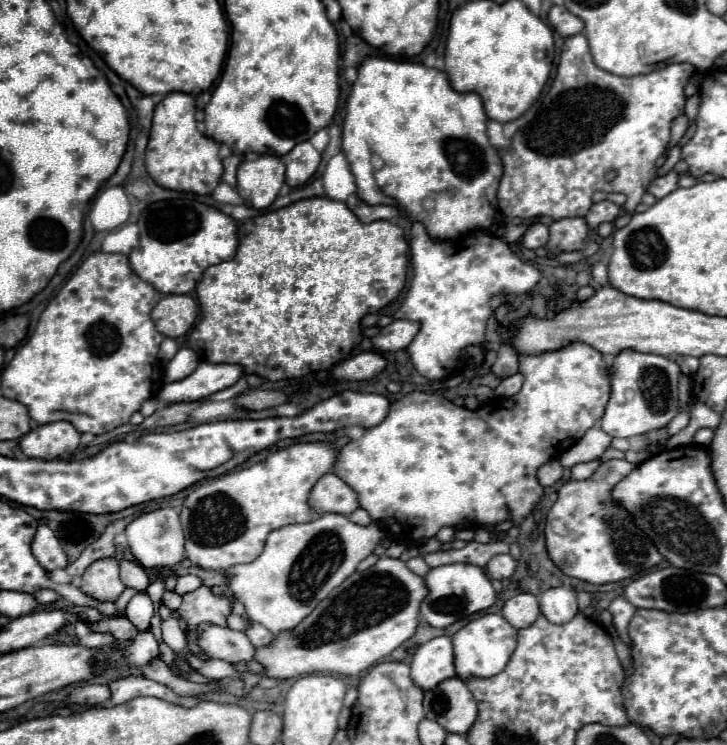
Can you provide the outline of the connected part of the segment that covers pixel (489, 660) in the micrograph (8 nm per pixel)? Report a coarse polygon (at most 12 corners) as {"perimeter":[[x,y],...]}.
{"perimeter":[[499,614],[453,636],[457,678],[499,674],[517,630]]}

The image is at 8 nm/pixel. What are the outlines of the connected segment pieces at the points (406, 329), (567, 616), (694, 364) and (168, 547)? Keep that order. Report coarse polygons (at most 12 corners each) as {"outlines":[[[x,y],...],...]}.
{"outlines":[[[393,320],[373,338],[377,352],[409,346],[421,324]],[[549,588],[539,598],[541,614],[553,624],[577,612],[577,594]],[[692,356],[676,359],[683,374],[693,375],[699,368],[699,359]],[[159,508],[125,528],[145,568],[185,558],[179,512]]]}

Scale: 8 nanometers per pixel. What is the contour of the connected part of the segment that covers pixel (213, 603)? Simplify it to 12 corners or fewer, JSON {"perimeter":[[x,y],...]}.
{"perimeter":[[207,586],[183,594],[177,614],[187,648],[199,660],[199,624],[225,628],[233,594],[217,596]]}

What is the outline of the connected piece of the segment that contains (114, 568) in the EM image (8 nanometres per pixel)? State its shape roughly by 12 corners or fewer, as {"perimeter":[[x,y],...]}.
{"perimeter":[[117,558],[93,562],[81,578],[81,592],[115,602],[125,584]]}

